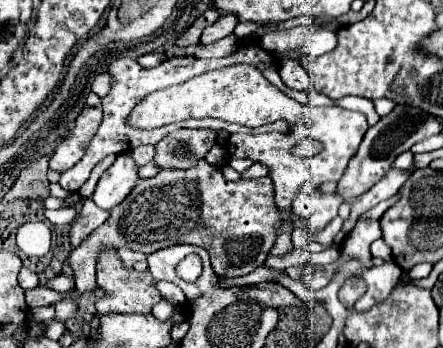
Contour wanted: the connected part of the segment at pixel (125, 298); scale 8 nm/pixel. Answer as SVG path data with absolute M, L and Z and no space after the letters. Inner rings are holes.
M107 248L99 254L97 284L105 290L105 296L97 298L97 302L95 302L95 308L99 314L109 314L109 312L117 312L117 314L150 313L153 306L161 300L161 294L155 288L155 280L151 278L151 274L137 272L133 268L123 266L123 262L117 256L117 250Z

